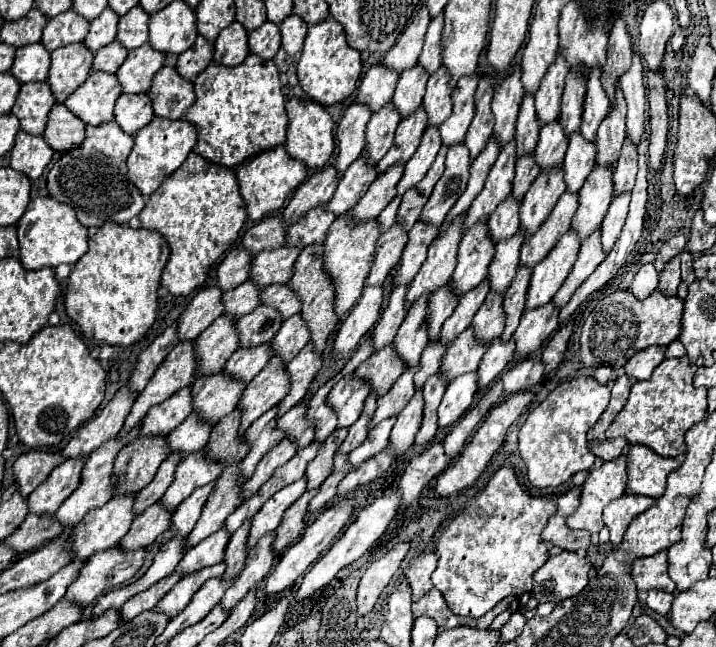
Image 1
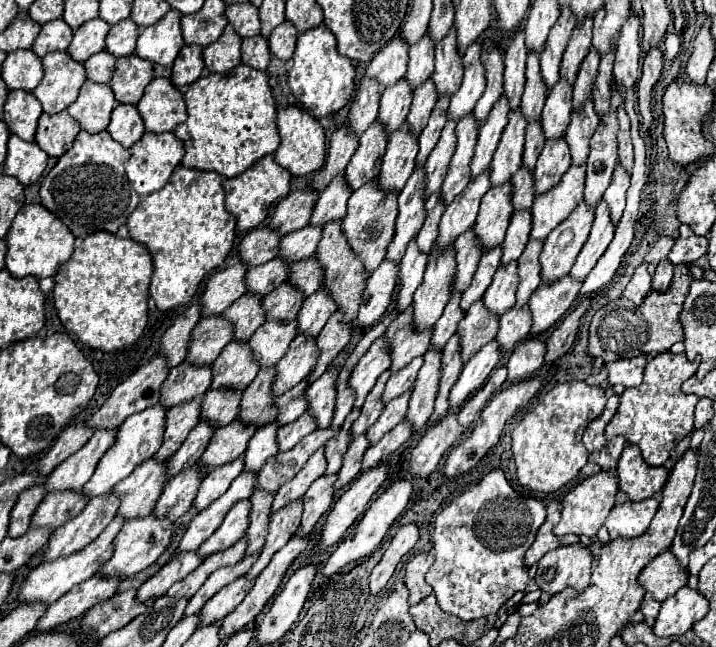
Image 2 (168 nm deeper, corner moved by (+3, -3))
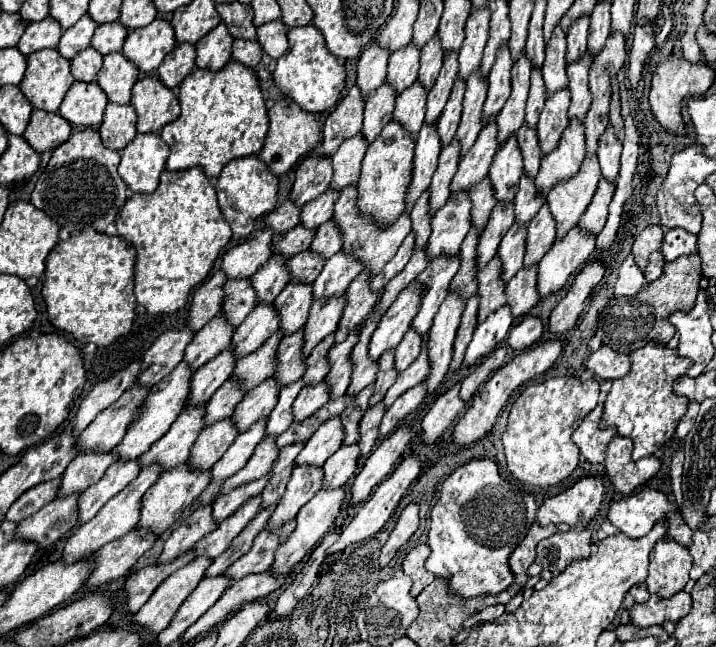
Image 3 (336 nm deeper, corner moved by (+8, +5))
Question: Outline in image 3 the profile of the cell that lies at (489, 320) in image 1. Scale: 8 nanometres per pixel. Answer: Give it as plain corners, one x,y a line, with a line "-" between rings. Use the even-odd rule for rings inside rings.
514,224
500,242
498,256
502,258
502,276
510,280
524,266
526,250
526,228
522,224

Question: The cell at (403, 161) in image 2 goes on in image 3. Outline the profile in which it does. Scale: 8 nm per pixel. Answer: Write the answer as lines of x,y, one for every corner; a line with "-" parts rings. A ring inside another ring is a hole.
418,80
406,88
396,100
396,110
394,110
394,120
402,124
412,136
416,136
424,124
424,114
426,114
426,96
428,90
418,84

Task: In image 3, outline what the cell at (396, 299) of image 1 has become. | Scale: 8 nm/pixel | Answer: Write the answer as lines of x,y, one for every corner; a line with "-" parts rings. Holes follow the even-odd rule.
426,190
420,196
418,204
414,204
414,208
410,212
412,230
416,232
416,246
414,246
416,250
424,248
426,246
426,240
430,236
430,220
432,220
432,216
430,216
430,200
428,198
430,198
430,190

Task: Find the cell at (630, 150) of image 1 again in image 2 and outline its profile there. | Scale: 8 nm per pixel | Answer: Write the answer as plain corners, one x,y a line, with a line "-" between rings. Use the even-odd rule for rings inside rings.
623,106
617,108
617,118
619,118
619,132
617,132
619,164
631,174
631,168
633,168
633,146
631,146
631,134
629,134
631,122
629,122
629,116

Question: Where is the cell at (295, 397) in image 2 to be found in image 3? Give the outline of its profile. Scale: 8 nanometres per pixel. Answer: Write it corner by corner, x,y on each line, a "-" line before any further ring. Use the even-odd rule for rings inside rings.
334,332
330,336
326,336
308,356
308,362
306,362
308,368
304,372
306,384
316,384
326,378
326,368
330,368
330,364
326,364
326,356
328,356
328,350
332,348
332,344
334,344

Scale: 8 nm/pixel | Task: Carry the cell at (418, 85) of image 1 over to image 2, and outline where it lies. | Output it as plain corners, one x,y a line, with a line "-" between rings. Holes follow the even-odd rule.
425,34
423,40
413,44
409,48
409,64
407,64
407,74
405,80
411,86
411,90
419,88
423,80
427,80
433,72
433,42

